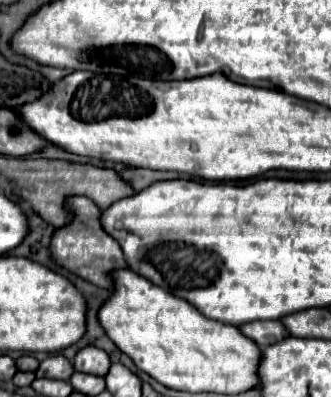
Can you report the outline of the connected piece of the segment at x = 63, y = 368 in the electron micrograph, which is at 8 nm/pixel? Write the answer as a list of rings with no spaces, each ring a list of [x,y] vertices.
[[[50,355],[50,357],[46,357],[40,363],[40,367],[36,371],[36,377],[68,381],[72,373],[74,373],[74,367],[72,367],[72,363],[66,357],[62,357],[62,355]]]

